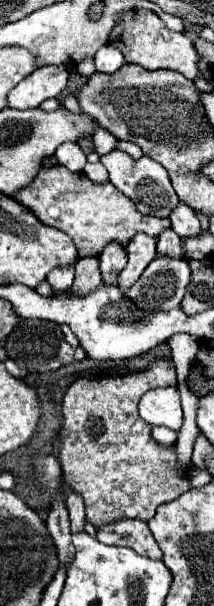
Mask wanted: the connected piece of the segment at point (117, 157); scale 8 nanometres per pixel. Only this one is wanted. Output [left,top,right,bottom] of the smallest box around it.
[100,150,178,218]

